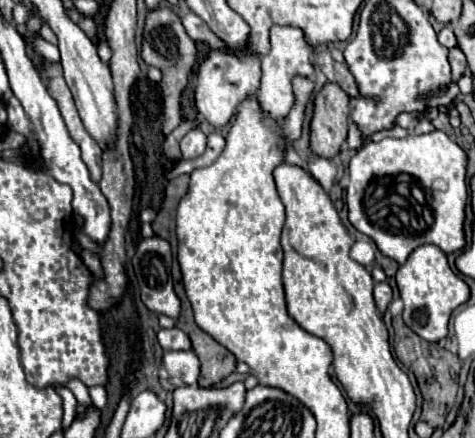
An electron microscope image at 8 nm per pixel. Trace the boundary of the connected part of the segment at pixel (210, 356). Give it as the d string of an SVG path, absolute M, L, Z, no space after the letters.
M179 290L177 296L181 298L181 318L179 318L179 328L185 330L193 342L193 350L201 360L201 378L199 378L199 386L209 388L219 384L221 380L225 380L237 366L237 358L219 342L215 342L207 332L203 332L195 320L193 320L193 312L191 312L191 304L187 300L187 296Z

